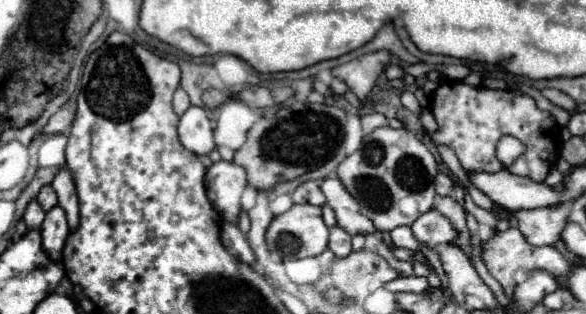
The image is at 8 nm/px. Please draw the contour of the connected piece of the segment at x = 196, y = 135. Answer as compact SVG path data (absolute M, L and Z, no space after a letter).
M191 106L179 120L179 140L193 154L209 154L215 148L213 128L207 112L199 106Z

